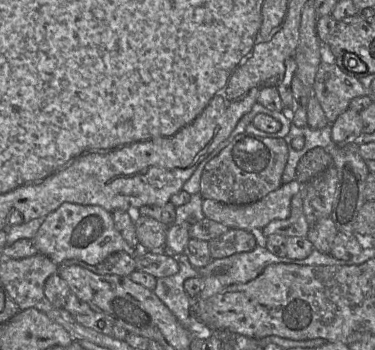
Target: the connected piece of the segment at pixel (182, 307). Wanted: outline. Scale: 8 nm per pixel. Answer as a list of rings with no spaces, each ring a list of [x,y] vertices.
[[[185,253],[175,258],[179,264],[178,272],[157,278],[153,292],[186,330],[191,334],[201,333],[203,330],[198,328],[198,322],[191,313],[192,298],[184,290],[185,280],[199,276],[199,271],[190,264]]]

